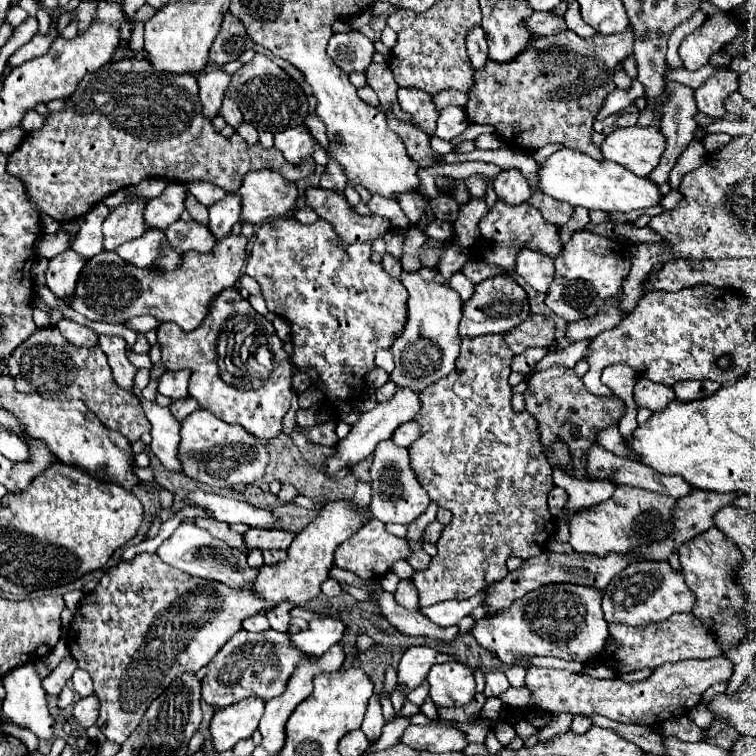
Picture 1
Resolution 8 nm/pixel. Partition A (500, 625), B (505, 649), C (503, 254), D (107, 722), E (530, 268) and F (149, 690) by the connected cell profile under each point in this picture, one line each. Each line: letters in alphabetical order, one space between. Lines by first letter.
A B
C
D F
E

